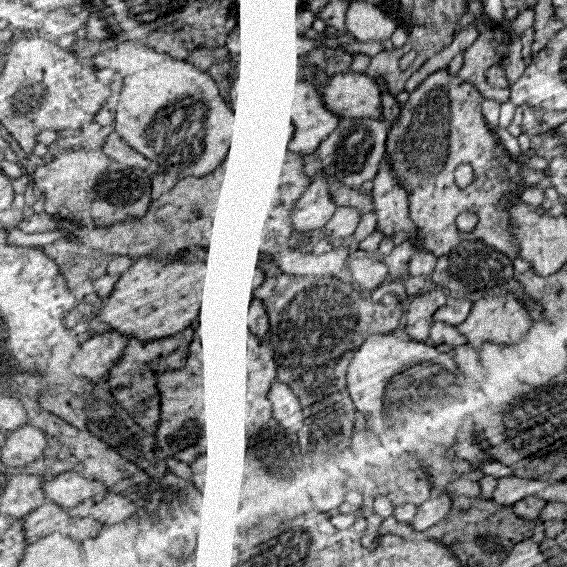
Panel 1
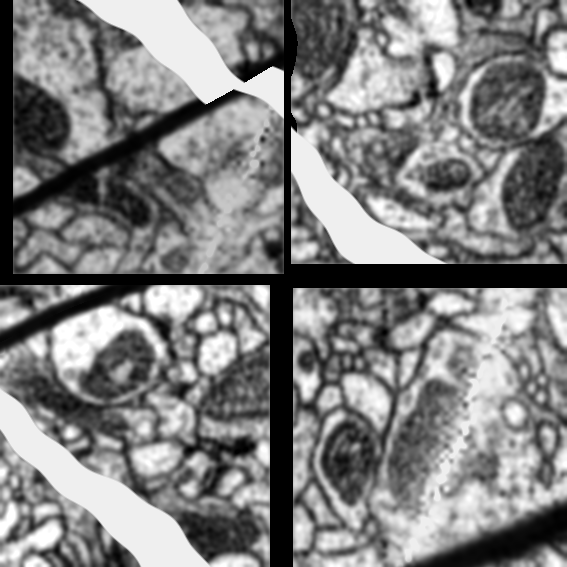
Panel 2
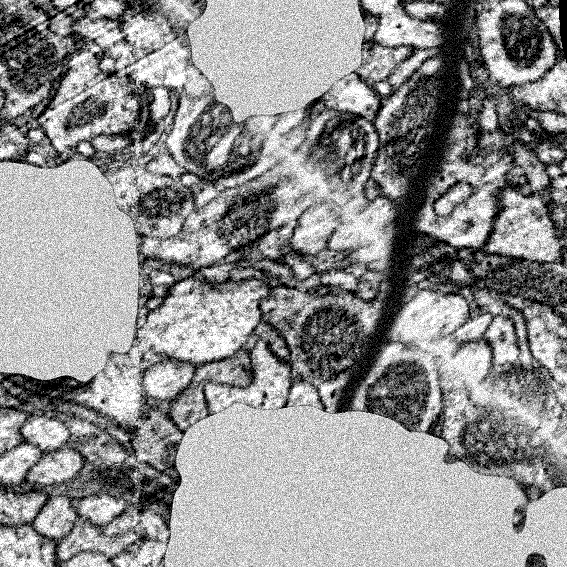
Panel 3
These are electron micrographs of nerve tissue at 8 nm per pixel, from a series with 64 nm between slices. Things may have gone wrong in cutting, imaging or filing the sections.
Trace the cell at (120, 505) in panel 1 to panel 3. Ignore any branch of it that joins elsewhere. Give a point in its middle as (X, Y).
(151, 525)

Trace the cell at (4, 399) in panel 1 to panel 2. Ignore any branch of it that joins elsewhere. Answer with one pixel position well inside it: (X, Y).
(21, 183)

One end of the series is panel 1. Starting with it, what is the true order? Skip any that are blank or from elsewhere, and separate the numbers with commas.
1, 3, 2

